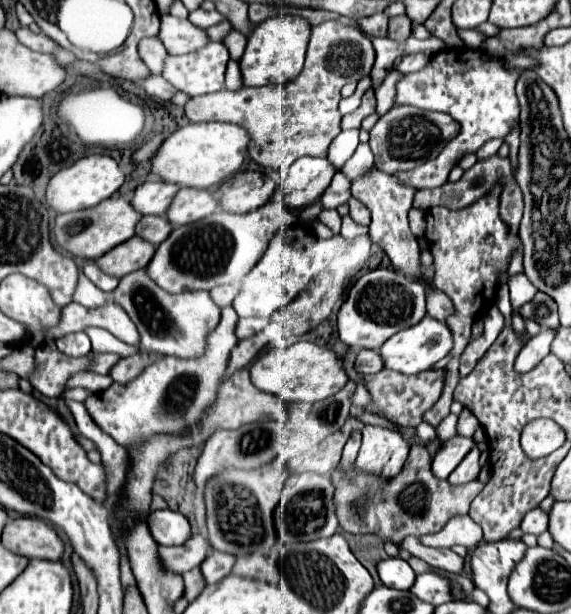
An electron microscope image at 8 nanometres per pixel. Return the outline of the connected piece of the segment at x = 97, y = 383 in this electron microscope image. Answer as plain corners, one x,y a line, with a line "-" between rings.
77,372
75,376
71,376
65,384
65,390
71,390
71,388
77,388
77,386
83,386
91,392
99,392
99,390
105,390
113,384
111,376
99,376
99,374
93,374
93,372

